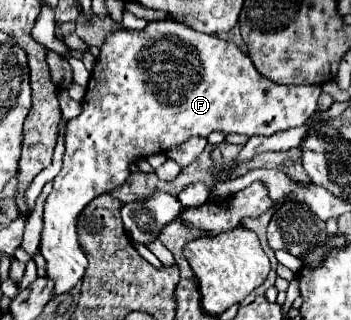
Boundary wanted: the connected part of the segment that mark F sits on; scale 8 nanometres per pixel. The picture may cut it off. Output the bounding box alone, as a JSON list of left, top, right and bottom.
[41,20,321,294]

